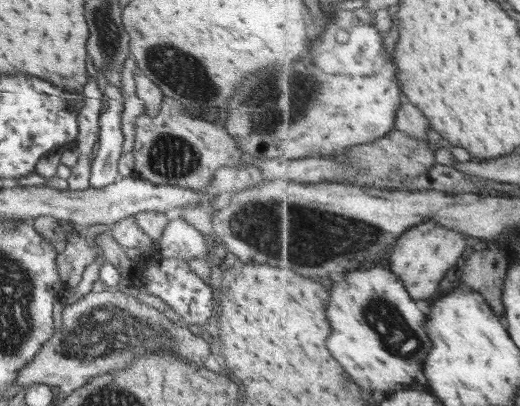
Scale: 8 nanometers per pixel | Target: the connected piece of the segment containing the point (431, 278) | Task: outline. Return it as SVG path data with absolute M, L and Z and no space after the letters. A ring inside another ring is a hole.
M425 221L424 224L409 229L397 240L389 258L390 269L401 277L405 288L413 298L427 301L437 297L443 277L451 267L457 265L459 257L466 257L467 250L469 247L463 233L453 231L435 221Z

